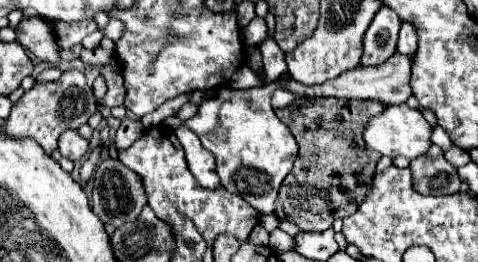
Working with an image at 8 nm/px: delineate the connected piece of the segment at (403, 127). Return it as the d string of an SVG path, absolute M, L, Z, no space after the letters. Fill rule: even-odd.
M405 103L389 105L379 115L375 115L367 121L363 139L369 149L379 151L381 155L389 155L389 157L403 155L407 159L415 159L419 155L425 155L427 147L431 147L431 125L425 121L425 117L421 115L419 109L411 109Z

